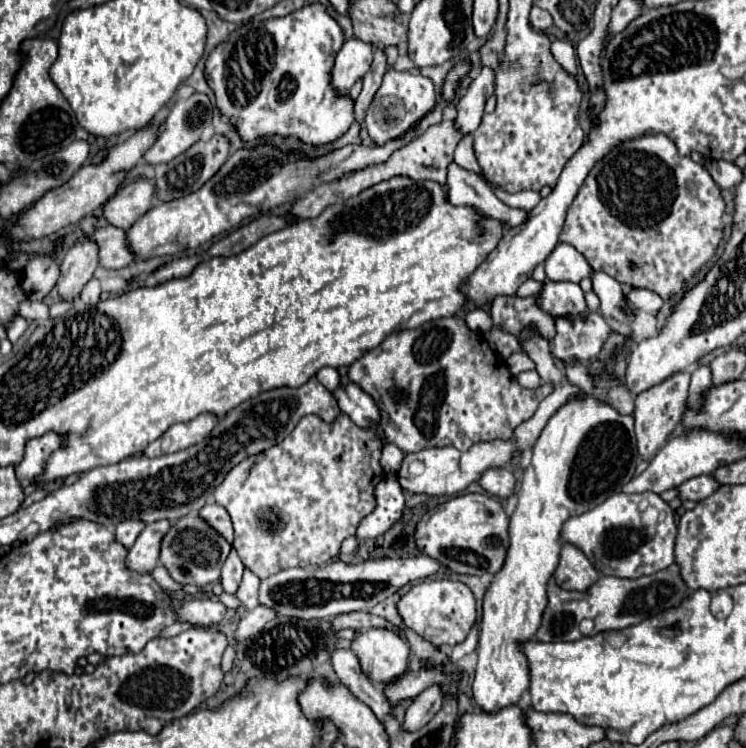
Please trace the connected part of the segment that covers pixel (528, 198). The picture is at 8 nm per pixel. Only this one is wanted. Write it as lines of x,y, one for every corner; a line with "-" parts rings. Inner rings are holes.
494,188
494,192
498,194
498,198
508,204
508,206
514,206
514,208
524,208
524,210
532,210
538,202
540,202
540,194
538,192
532,192
532,190
526,190
526,192
516,192
516,194
508,194
500,188

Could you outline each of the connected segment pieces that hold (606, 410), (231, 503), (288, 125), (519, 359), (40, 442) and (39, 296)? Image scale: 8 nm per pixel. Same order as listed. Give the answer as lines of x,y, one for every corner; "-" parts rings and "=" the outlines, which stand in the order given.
580,394
570,398
544,426
540,438
534,444
534,456
530,466
524,470
522,484
516,492
518,504
510,518
510,546
506,550
504,566
494,574
492,584
484,594
484,610
480,624
480,642
478,642
478,666
476,678
472,684
474,702
486,710
496,712
504,706
516,704
522,692
530,686
530,668
528,658
522,652
522,644
532,640
542,624
542,612
546,608
546,584
552,572
558,566
560,554
560,528
570,516
584,514
596,504
602,504
608,496
620,492
634,476
638,464
638,448
634,436
634,416
620,414
608,402
602,402
594,396
=
340,414
332,424
322,422
318,416
304,416
280,444
234,466
214,490
214,500
228,510
234,522
232,546
244,568
258,578
268,578
284,568
318,568
334,560
340,554
342,542
356,534
360,520
374,510
374,486
384,476
378,462
382,446
378,432
358,428
346,414
=
322,4
304,6
284,18
272,18
266,22
252,20
228,36
228,42
218,44
206,60
206,80
214,90
216,106
220,114
230,114
242,142
254,142
262,136
296,136
300,142
310,146
326,146
346,134
354,122
352,106
348,96
336,96
330,84
330,72
334,58
344,44
344,32
334,18
330,18
=
514,352
512,356
508,356
506,364
508,364
508,368
510,368
510,372
514,376
520,374
520,372
524,372
524,370
534,370
534,362
524,352
=
48,432
42,438
34,438
26,444
26,454
22,464
16,468
16,476
22,486
28,486
34,476
38,476
44,468
46,458
62,444
62,438
54,432
=
36,256
22,274
22,288
30,300
44,300
56,286
60,266
54,256

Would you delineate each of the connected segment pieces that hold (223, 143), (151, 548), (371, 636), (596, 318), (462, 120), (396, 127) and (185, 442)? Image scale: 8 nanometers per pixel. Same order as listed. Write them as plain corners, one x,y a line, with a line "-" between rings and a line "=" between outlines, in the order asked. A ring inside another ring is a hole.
216,134
208,142
196,142
190,150
186,150
184,154
174,158
172,162
156,166
156,180
154,180
156,200
160,200
160,202
178,200
180,196
188,196
192,192
200,190
220,170
220,166
228,160
228,156
230,156
228,140
224,136
=
158,520
148,524
136,544
126,554
126,566
128,570
140,572
140,574
152,574
152,570
158,566
158,554
160,554
160,542
162,536
170,530
168,520
=
370,628
358,632
352,640
352,652
360,662
362,674
366,674
372,684
392,684
396,676
408,672
410,648
392,630
=
584,312
580,316
558,316
556,318
556,336
552,338
552,356
562,366
570,366
576,362
588,362
592,356
600,354
604,342
610,336
612,336
612,330
604,322
600,312
=
482,68
478,78
470,84
470,88
462,94
456,110
456,128
460,128
462,136
472,134
482,120
484,104
488,96
494,94
494,72
490,68
=
386,70
384,82
374,96
368,114
366,114
366,128
374,144
386,144
388,140
396,140
396,136
404,136
408,128
416,126
416,120
422,120
432,108
436,106
438,94
434,82
418,72
398,72
=
200,414
198,418
186,422
186,424
174,424
162,434
162,448
166,454
178,452
184,448
190,448
192,444
200,442
204,436
210,434
210,430
216,426
218,418
212,414

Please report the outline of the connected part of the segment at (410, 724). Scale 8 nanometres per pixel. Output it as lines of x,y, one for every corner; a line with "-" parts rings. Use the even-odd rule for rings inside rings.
432,684
432,688
426,688
420,696
416,696
412,706
406,710
404,728
414,732
424,724
428,724
442,708
442,700
444,700
444,692
440,692
438,684

